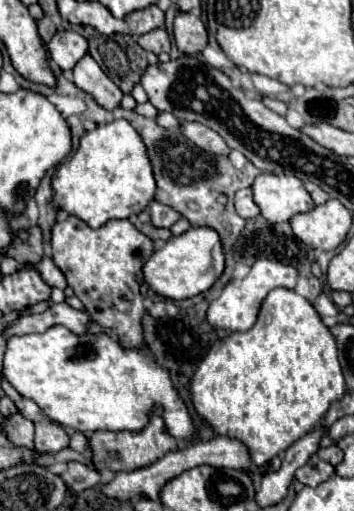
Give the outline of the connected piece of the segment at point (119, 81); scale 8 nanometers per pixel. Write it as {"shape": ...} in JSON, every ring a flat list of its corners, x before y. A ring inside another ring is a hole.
{"shape":[[88,28,86,40,90,44,90,56,124,94,128,94,140,80,140,74,146,70,146,66,158,62,156,54,140,48,132,36,104,36,94,28]]}

